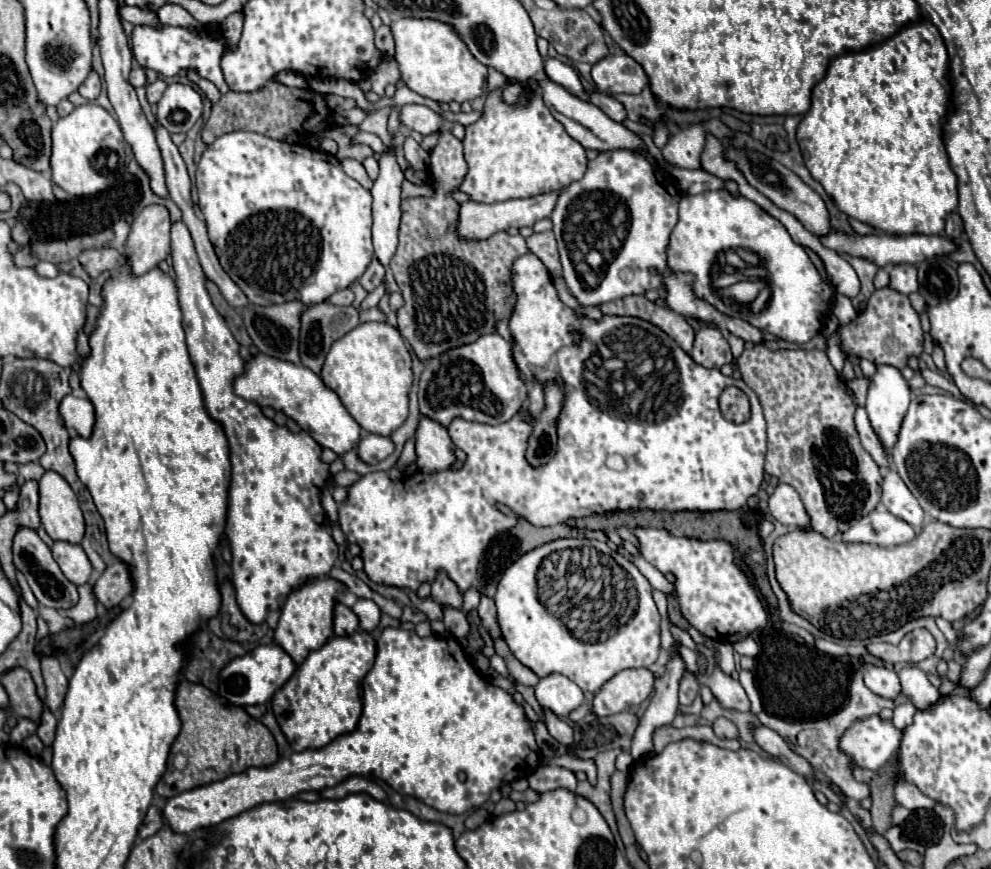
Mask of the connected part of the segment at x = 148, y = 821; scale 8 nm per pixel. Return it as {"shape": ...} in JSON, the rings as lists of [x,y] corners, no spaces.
{"shape":[[[151,806],[151,808],[147,810],[147,814],[145,814],[145,818],[143,818],[143,824],[141,824],[141,828],[139,828],[139,836],[141,836],[141,838],[149,838],[149,836],[153,836],[161,826],[163,826],[161,810],[155,808],[155,806]]]}

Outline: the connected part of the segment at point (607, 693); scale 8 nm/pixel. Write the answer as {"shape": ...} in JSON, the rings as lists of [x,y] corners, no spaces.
{"shape":[[[631,668],[613,676],[603,684],[593,698],[593,712],[597,716],[611,716],[623,710],[637,708],[655,690],[655,676],[647,668]]]}

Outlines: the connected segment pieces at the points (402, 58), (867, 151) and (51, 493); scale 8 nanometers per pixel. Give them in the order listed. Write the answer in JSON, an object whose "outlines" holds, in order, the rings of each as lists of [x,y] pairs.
{"outlines":[[[[399,18],[391,24],[391,30],[395,38],[395,60],[399,64],[401,78],[413,92],[435,102],[457,100],[459,104],[485,92],[487,66],[469,52],[467,44],[451,24],[431,18]]],[[[923,18],[923,22],[905,26],[899,34],[895,34],[893,38],[889,38],[879,46],[873,46],[865,52],[839,56],[829,64],[827,76],[813,88],[811,108],[803,116],[797,128],[797,142],[801,146],[805,166],[811,172],[811,176],[825,188],[825,192],[835,200],[837,208],[849,218],[865,222],[885,234],[941,234],[945,228],[947,214],[951,214],[957,208],[957,176],[949,166],[949,156],[943,142],[943,124],[947,122],[947,114],[953,108],[951,100],[953,100],[953,88],[949,78],[949,56],[947,56],[945,42],[939,30],[933,26],[933,22]]],[[[47,470],[39,480],[39,516],[41,524],[53,540],[79,544],[85,534],[85,522],[79,500],[67,480]]]]}

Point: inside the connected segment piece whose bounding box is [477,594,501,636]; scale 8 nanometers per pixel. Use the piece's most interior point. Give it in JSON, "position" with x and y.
{"position":[486,608]}

